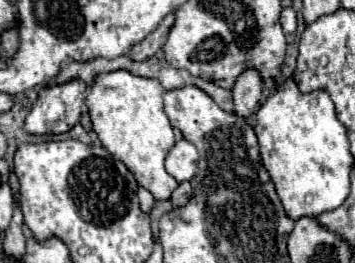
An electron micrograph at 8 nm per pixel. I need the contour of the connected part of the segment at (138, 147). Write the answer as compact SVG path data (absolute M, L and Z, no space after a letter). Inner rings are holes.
M116 71L98 75L86 97L92 127L102 145L130 169L138 185L148 189L156 201L168 201L178 187L178 181L164 169L164 159L174 147L174 133L162 107L162 95L164 89L158 79L142 79L128 71Z

